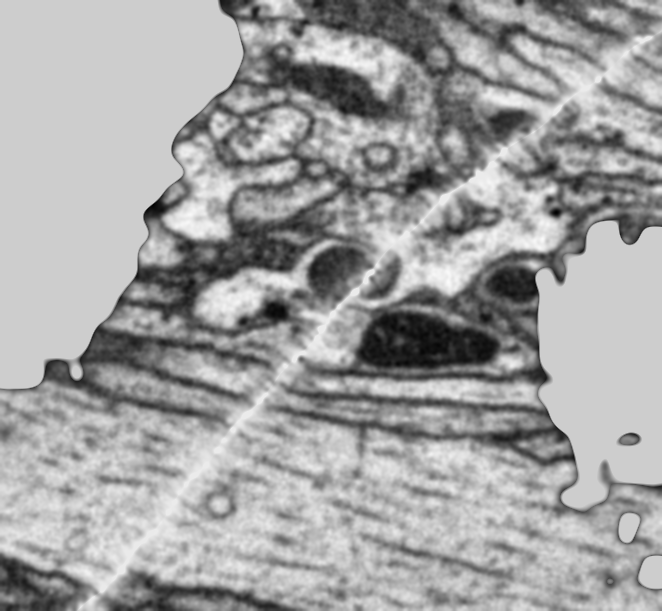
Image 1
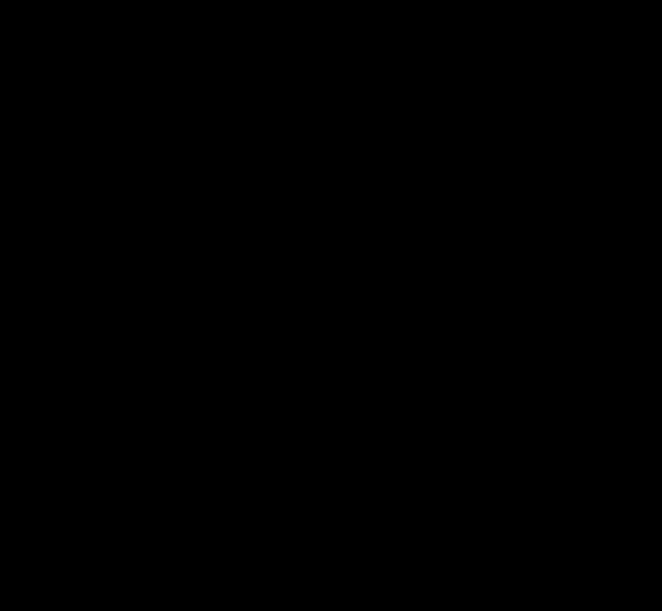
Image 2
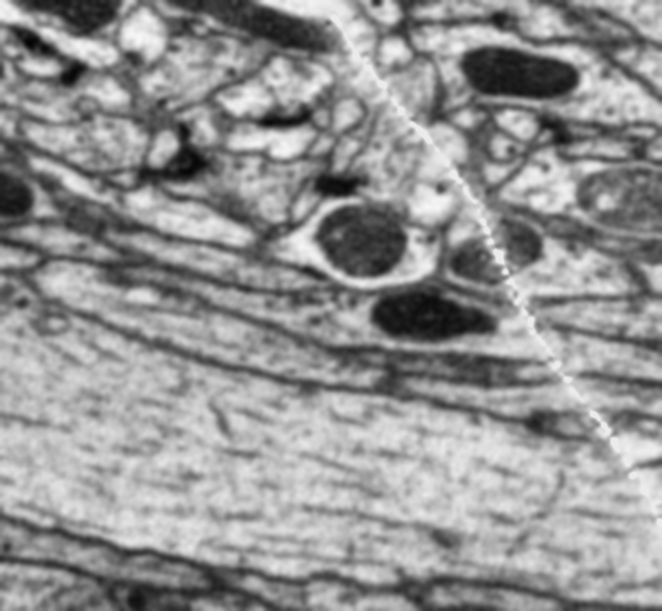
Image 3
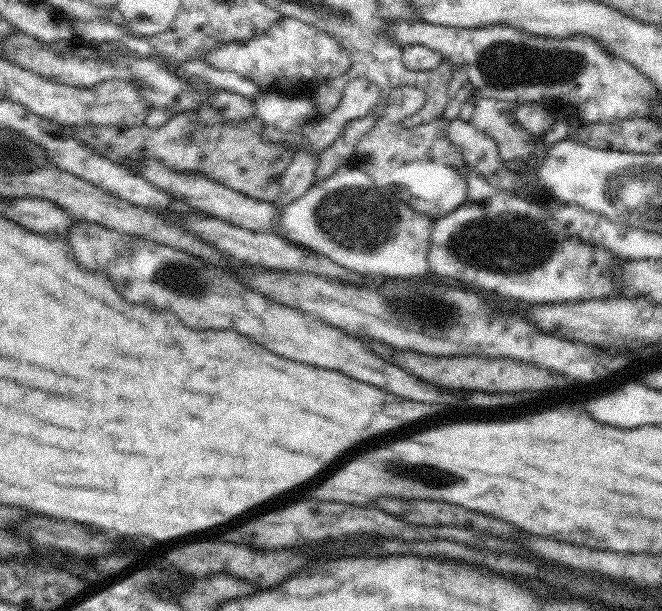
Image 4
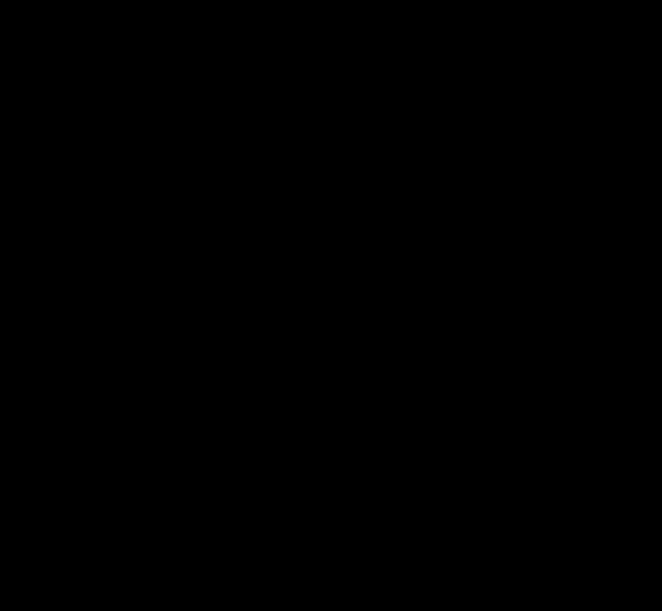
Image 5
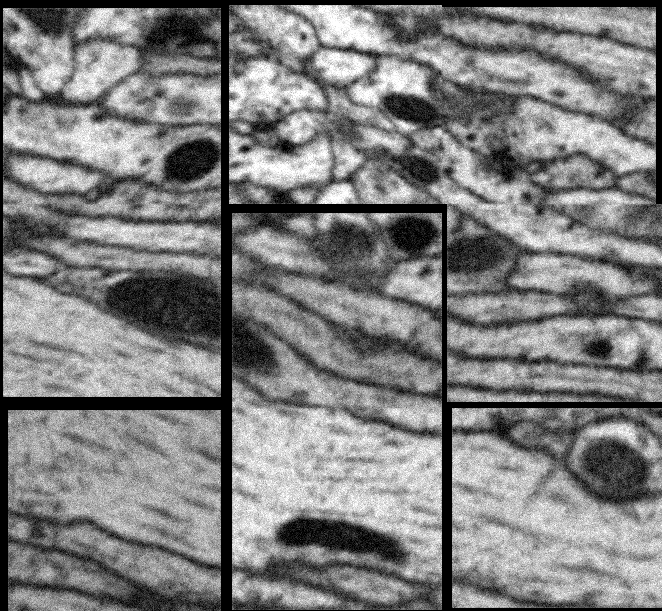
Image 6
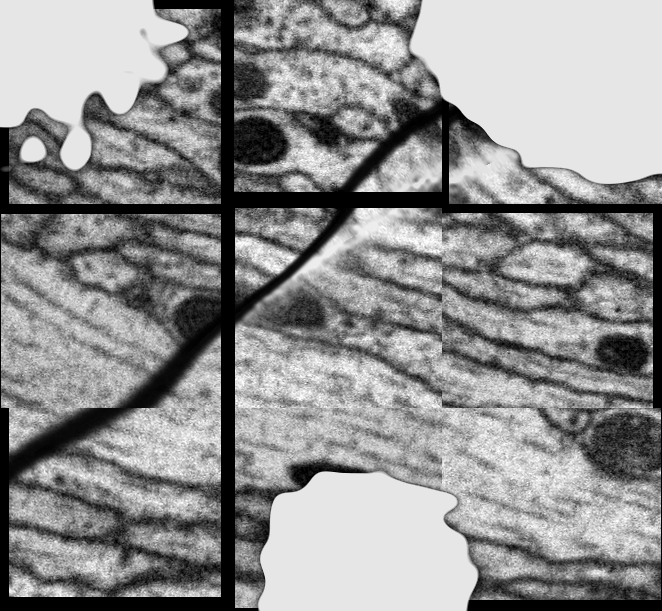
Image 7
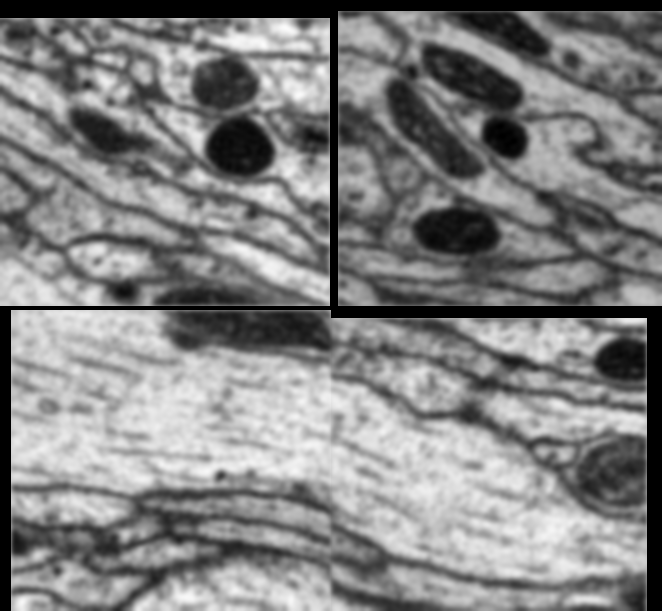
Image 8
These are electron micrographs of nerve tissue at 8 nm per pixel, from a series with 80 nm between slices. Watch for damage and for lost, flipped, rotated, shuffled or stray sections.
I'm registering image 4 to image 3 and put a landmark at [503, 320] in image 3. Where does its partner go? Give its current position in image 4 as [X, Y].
[504, 317]

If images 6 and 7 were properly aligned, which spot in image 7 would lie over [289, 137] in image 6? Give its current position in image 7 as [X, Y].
[341, 129]

